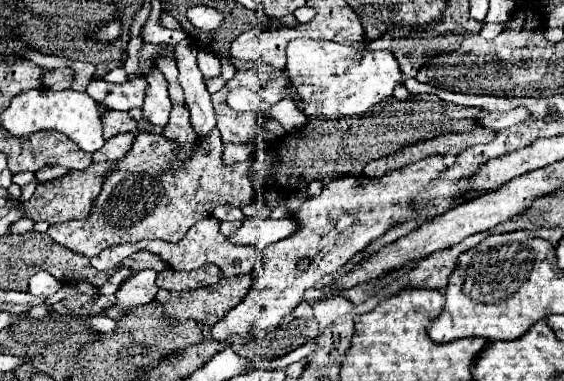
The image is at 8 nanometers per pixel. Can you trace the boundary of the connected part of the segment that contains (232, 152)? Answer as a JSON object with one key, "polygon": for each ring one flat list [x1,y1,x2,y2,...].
{"polygon":[[226,143,224,145,224,163,232,165,232,163,238,163,238,161,246,161,250,159,254,147,250,143]]}

